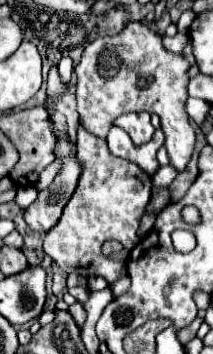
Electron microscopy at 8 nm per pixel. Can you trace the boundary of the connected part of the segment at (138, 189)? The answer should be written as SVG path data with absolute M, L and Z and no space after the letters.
M78 127L78 159L84 159L84 171L78 187L64 207L60 221L44 237L44 253L66 273L80 273L84 277L102 275L106 281L116 281L126 275L126 267L118 261L110 261L102 255L100 247L108 239L116 239L122 245L136 245L136 235L144 207L150 201L152 179L138 165L118 159L108 151L104 139L94 137L90 131Z

